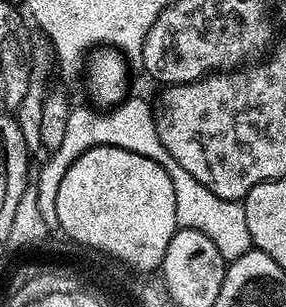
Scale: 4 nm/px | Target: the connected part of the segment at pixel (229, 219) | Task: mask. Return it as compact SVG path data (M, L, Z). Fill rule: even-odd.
M135 94L128 95L126 100L115 105L114 108L100 110L95 106L87 108L72 107L69 114L69 123L65 126L65 134L61 141L61 146L57 146L48 156L47 161L39 168L39 180L37 186L37 207L41 210L42 221L49 230L59 228L57 222L57 186L61 186L61 178L65 178L65 170L85 150L96 148L97 146L117 146L125 150L133 150L142 156L153 158L169 174L173 182L173 198L177 202L176 225L179 228L192 228L201 230L201 234L213 241L213 246L217 246L217 251L223 256L224 260L230 262L241 258L241 254L252 251L251 235L249 234L249 222L245 222L245 210L242 203L238 200L226 200L217 198L209 186L201 186L169 150L161 142L157 134L157 126L151 108Z

